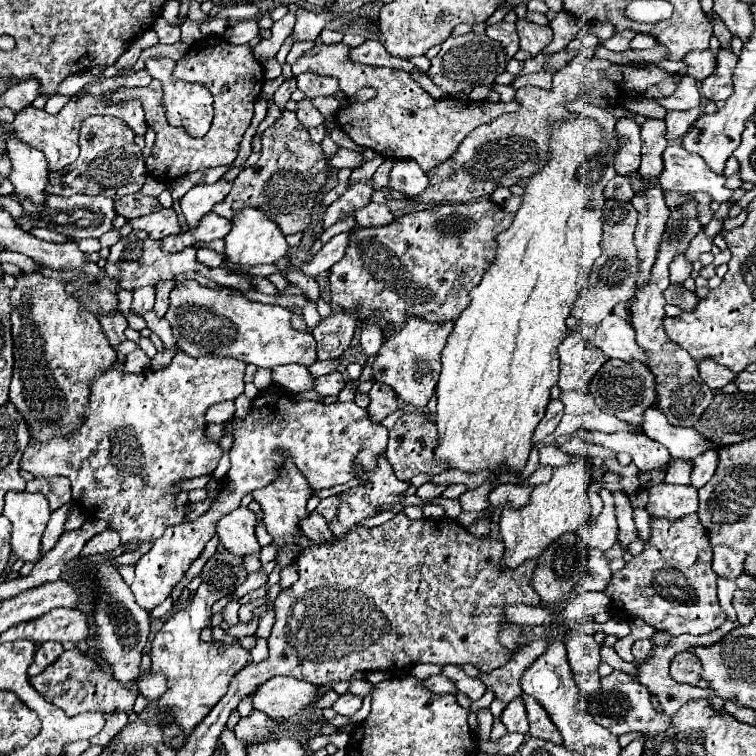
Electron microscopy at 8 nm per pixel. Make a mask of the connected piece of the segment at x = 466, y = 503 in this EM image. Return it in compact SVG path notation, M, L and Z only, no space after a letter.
M484 481L480 487L476 489L468 489L464 495L458 497L460 505L462 505L462 511L488 511L492 515L492 505L488 505L488 493L492 491L494 483L492 481Z

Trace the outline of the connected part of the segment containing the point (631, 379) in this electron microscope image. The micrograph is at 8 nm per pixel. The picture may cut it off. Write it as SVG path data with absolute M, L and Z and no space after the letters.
M608 359L590 381L590 395L604 413L630 423L636 429L642 429L644 411L654 403L654 379L650 379L650 371L646 371L646 365L636 359Z

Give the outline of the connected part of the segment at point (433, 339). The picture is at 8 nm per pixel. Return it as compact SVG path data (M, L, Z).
M408 317L402 329L394 335L384 335L382 347L376 353L372 363L372 375L376 381L390 385L402 401L424 409L428 399L434 395L434 387L438 383L440 373L440 351L446 345L446 339L452 331L454 323L428 323L420 317Z

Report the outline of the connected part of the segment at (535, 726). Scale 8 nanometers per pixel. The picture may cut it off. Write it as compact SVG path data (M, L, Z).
M522 693L522 701L524 701L526 713L528 713L528 721L530 721L530 735L552 741L552 743L562 743L562 737L560 737L556 725L550 721L544 707L534 697L524 695L524 693Z

